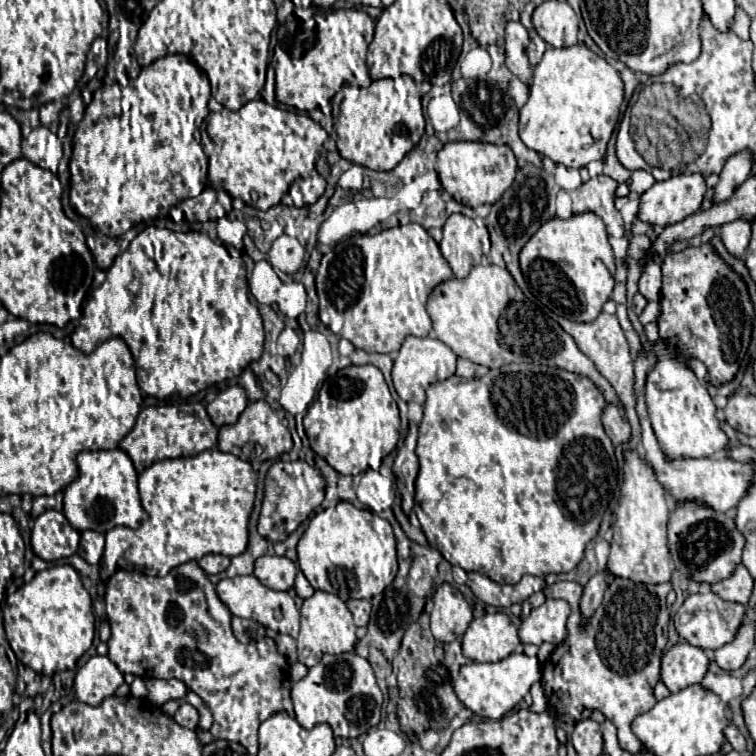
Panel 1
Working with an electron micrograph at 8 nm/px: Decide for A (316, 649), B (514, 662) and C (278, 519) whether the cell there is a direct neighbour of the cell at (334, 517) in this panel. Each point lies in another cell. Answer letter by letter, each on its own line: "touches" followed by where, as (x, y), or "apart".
A: touches (331, 593)
B: apart
C: touches (312, 515)

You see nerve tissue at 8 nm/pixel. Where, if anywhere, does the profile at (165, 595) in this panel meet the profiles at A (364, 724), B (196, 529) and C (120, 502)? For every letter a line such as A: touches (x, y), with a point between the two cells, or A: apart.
A: touches (291, 700)
B: touches (144, 573)
C: apart

